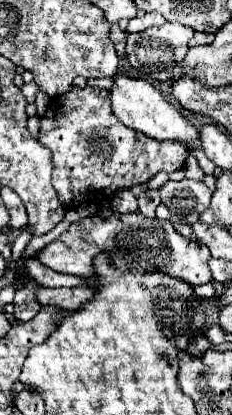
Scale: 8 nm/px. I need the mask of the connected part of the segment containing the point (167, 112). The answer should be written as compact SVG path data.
M118 77L114 83L114 89L110 91L110 101L112 101L112 111L114 115L130 129L140 131L152 139L158 141L182 141L188 149L194 147L194 141L200 139L198 129L184 119L184 115L162 97L162 93L150 85L148 81L142 79L128 79L128 77Z

